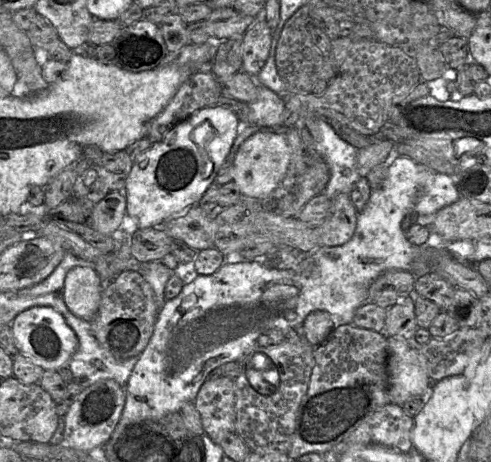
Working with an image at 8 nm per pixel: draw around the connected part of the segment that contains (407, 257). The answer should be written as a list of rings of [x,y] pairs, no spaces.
[[[399,156],[389,166],[382,185],[371,190],[368,202],[357,214],[351,239],[342,245],[320,246],[307,254],[311,265],[308,272],[277,269],[261,261],[231,260],[214,274],[198,275],[184,285],[175,298],[164,301],[160,307],[150,341],[139,355],[125,385],[126,402],[109,441],[118,441],[135,424],[179,412],[183,404],[195,400],[210,372],[248,354],[257,346],[259,335],[268,330],[294,329],[302,325],[306,316],[315,310],[328,312],[334,328],[351,324],[356,309],[367,302],[369,286],[376,278],[389,270],[412,271],[414,263],[428,249],[409,242],[401,226],[404,217],[410,211],[416,211],[421,217],[430,217],[459,198],[459,190],[451,175],[438,172],[408,156]]]

